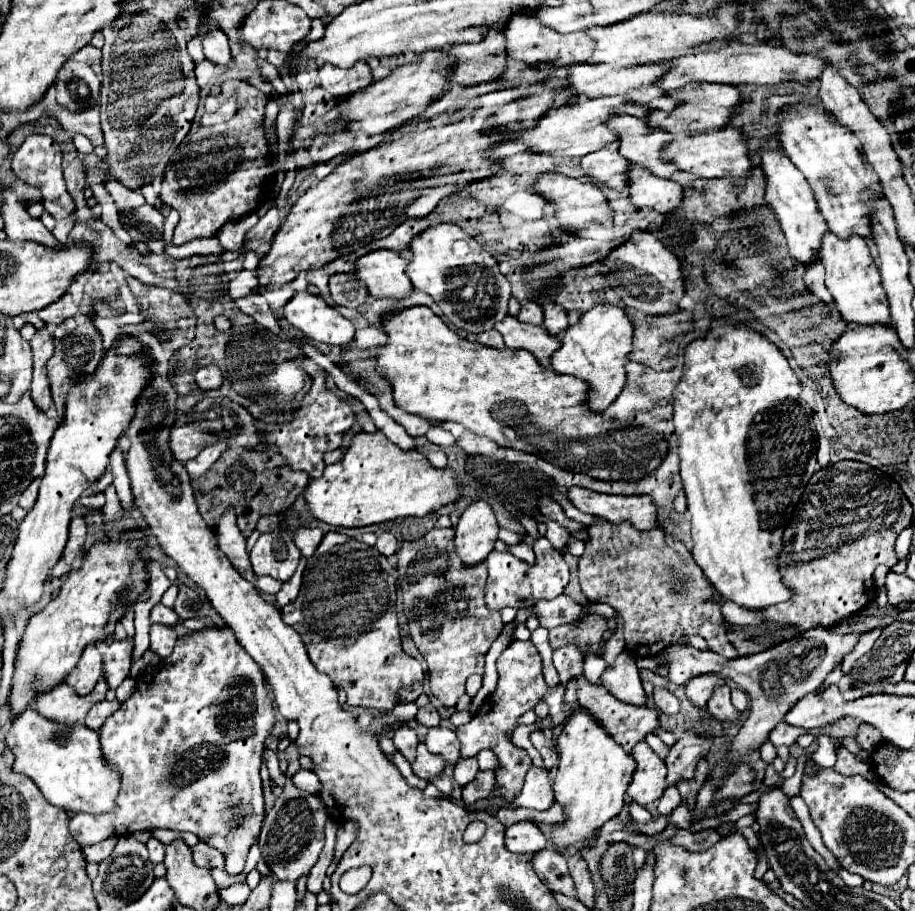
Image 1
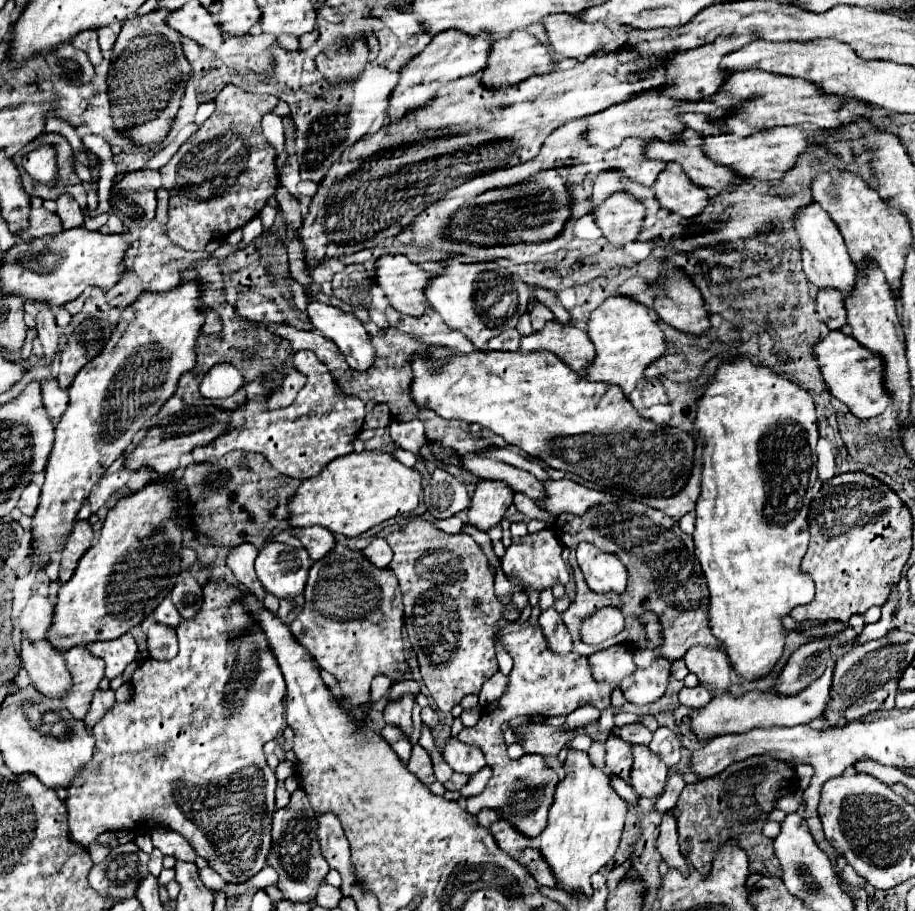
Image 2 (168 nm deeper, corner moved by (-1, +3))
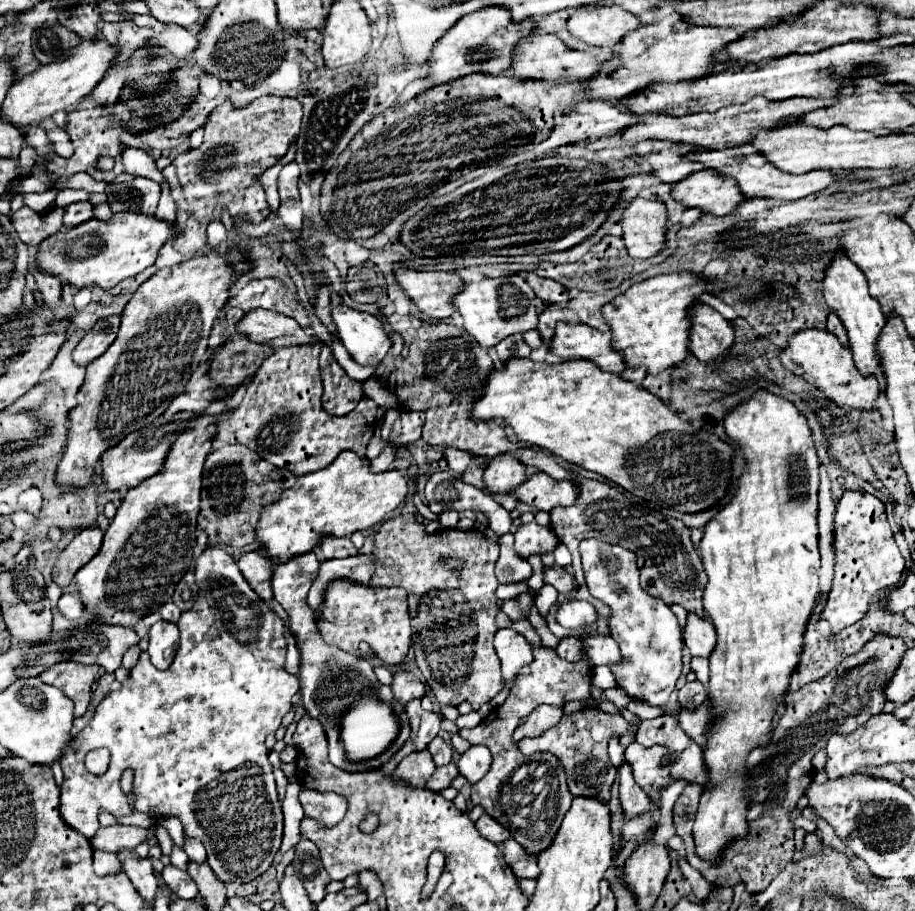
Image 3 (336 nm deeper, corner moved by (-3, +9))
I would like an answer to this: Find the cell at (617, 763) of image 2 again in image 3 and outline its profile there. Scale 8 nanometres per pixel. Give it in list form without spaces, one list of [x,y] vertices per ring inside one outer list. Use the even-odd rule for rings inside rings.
[[[627,763],[619,767],[619,793],[621,793],[621,807],[623,807],[625,817],[637,817],[641,813],[651,811],[649,807],[651,801],[645,795],[645,791],[637,787],[637,783],[633,781],[631,767]]]

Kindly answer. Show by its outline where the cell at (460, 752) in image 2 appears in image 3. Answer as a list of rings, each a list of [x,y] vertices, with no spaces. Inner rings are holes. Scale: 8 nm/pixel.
[[[475,745],[469,751],[465,751],[459,759],[459,773],[473,785],[485,777],[485,773],[491,767],[491,753],[483,745]]]

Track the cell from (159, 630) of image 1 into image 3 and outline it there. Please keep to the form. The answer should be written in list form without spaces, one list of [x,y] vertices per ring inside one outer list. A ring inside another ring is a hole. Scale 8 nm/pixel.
[[[157,621],[149,631],[149,657],[157,669],[167,669],[179,645],[179,629],[175,623]]]

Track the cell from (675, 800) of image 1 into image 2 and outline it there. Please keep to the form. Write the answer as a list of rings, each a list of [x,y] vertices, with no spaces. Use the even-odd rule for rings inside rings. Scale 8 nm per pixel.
[[[669,813],[669,815],[663,815],[663,821],[661,821],[661,833],[659,833],[659,839],[657,839],[657,849],[659,853],[663,855],[663,859],[677,867],[679,871],[685,871],[687,869],[687,863],[679,851],[679,843],[677,843],[677,825],[675,825],[675,815]]]

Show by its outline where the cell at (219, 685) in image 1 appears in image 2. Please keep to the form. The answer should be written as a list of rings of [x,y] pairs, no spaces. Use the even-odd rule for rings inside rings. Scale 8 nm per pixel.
[[[209,583],[203,587],[203,607],[201,611],[191,619],[181,619],[181,623],[175,627],[177,639],[179,639],[179,653],[171,661],[155,661],[145,659],[139,663],[137,671],[133,673],[131,685],[133,685],[133,697],[127,703],[115,703],[103,719],[93,727],[93,735],[97,739],[93,759],[89,761],[85,773],[77,777],[71,787],[67,789],[67,813],[69,813],[69,837],[77,841],[79,845],[87,847],[91,841],[97,839],[97,835],[105,831],[117,831],[127,829],[133,833],[139,831],[151,831],[153,827],[169,827],[183,835],[199,857],[207,859],[209,865],[227,881],[227,883],[241,883],[251,879],[255,873],[259,873],[265,865],[265,857],[271,847],[271,815],[275,811],[275,773],[265,761],[263,745],[279,735],[283,729],[283,697],[285,697],[285,681],[279,673],[279,665],[273,657],[273,653],[267,647],[267,639],[263,637],[261,629],[255,627],[255,621],[249,621],[247,611],[235,603],[239,597],[237,589],[233,589],[229,583]]]

